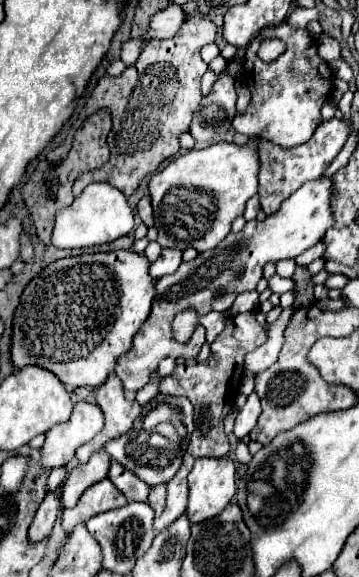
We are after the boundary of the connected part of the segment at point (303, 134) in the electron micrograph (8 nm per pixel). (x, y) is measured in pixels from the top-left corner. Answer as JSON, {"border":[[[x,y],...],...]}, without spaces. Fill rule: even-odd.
{"border":[[[280,24],[278,28],[266,28],[260,32],[260,36],[256,36],[256,40],[252,40],[246,50],[242,80],[250,88],[252,100],[246,112],[232,120],[234,130],[246,136],[260,136],[282,148],[294,148],[310,140],[316,126],[320,124],[320,108],[326,98],[330,100],[332,96],[334,70],[320,58],[318,44],[316,40],[312,42],[308,30],[296,30],[288,24]],[[264,38],[278,38],[286,42],[286,50],[278,56],[278,60],[264,62],[258,58],[258,46]]]}

